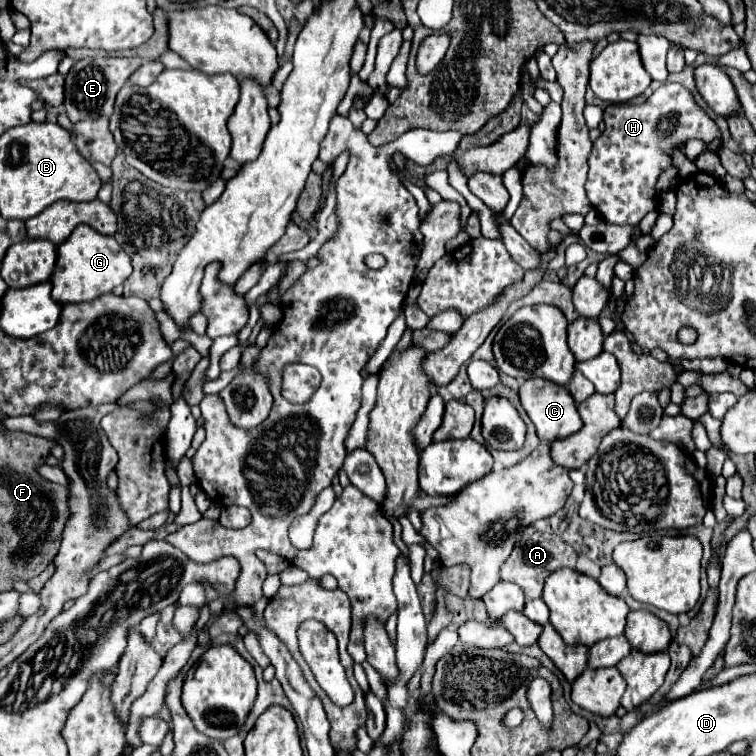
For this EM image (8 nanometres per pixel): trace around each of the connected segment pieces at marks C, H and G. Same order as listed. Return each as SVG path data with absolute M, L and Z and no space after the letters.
M529 378L519 388L519 398L521 398L521 406L525 408L527 416L535 424L537 436L545 442L567 438L581 428L581 418L577 414L575 400L571 398L571 394L565 386L557 386L549 380L543 380L543 378Z
M661 84L639 106L635 106L635 104L621 104L621 106L609 104L603 110L603 122L605 122L605 130L593 142L593 150L589 154L589 178L587 178L585 190L587 190L587 196L593 204L593 208L599 212L599 216L611 224L637 226L647 212L657 210L659 194L655 190L655 184L657 184L657 178L669 166L673 166L673 158L671 158L673 150L681 150L689 138L705 138L705 142L711 142L713 138L721 136L715 122L695 104L689 90L685 90L681 84Z
M79 224L71 232L71 236L57 248L57 262L51 276L51 298L59 304L91 302L123 284L131 276L131 270L131 258L113 236L103 236L91 226Z

